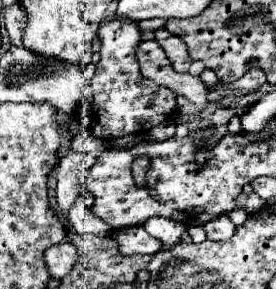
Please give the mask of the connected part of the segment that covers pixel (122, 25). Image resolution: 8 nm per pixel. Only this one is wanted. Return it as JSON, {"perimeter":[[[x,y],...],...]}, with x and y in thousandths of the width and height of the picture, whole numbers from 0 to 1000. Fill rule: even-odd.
{"perimeter":[[[409,66],[366,87],[359,135],[373,149],[366,163],[366,211],[351,218],[351,253],[330,277],[337,367],[344,401],[333,412],[330,464],[359,481],[409,481],[478,460],[525,460],[547,439],[620,412],[620,398],[641,384],[634,322],[605,301],[576,301],[554,280],[525,273],[504,253],[504,225],[489,225],[489,156],[504,142],[504,87],[460,66]]]}

